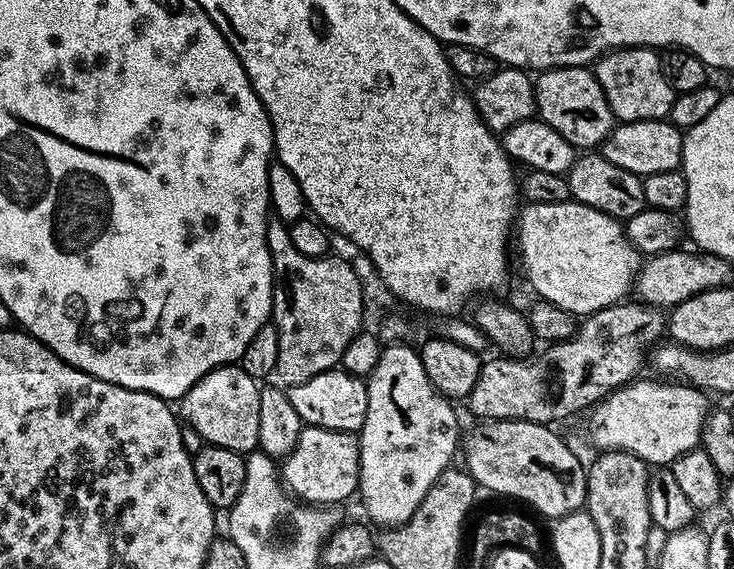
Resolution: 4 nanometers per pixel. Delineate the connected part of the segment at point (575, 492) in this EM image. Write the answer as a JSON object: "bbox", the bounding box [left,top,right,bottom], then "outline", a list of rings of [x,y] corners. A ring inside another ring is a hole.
{"bbox":[462,420,587,518],"outline":[[[485,420],[462,440],[463,467],[474,477],[481,489],[489,488],[500,496],[521,500],[533,508],[533,513],[559,518],[571,512],[581,511],[587,498],[586,464],[572,453],[572,448],[559,436],[555,427],[535,424],[529,420]]]}

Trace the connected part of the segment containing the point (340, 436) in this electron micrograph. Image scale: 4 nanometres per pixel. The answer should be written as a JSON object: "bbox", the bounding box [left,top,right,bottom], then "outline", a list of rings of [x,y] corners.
{"bbox":[278,427,360,506],"outline":[[[304,427],[290,454],[283,457],[278,475],[295,499],[313,506],[337,506],[357,495],[360,441],[355,432]]]}

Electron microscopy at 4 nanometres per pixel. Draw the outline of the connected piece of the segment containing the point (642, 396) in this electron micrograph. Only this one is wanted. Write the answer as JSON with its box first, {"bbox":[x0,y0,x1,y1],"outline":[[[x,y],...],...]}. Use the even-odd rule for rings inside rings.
{"bbox":[587,379,710,466],"outline":[[[644,379],[633,380],[592,405],[587,413],[588,436],[600,450],[631,454],[648,466],[670,466],[677,456],[701,443],[710,411],[709,397],[701,389],[683,382]]]}

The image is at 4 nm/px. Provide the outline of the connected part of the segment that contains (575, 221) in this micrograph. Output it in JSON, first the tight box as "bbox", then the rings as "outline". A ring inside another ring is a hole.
{"bbox":[514,198,642,318],"outline":[[[571,198],[553,204],[521,207],[514,224],[514,244],[520,247],[520,264],[524,267],[529,286],[537,292],[536,296],[568,311],[575,318],[583,318],[611,304],[621,303],[627,297],[624,295],[633,291],[642,263],[640,253],[626,238],[621,221]]]}

